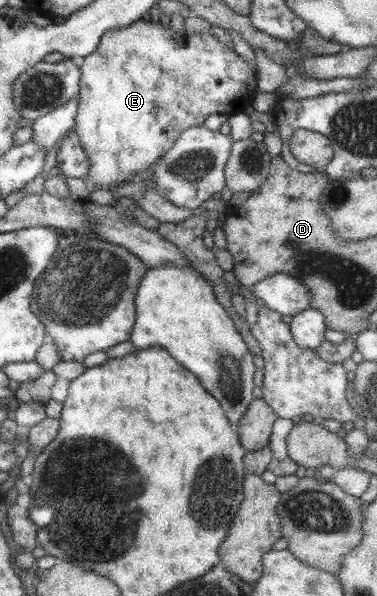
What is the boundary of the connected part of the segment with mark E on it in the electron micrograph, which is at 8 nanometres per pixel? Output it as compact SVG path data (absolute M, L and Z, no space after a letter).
M148 17L130 26L107 30L92 55L79 61L77 115L71 128L85 152L88 170L83 180L90 190L109 190L123 184L127 178L142 175L165 152L168 152L182 130L203 124L209 114L241 113L252 104L257 94L257 70L251 71L231 49L223 47L213 35L183 34L184 44L177 45L170 28L163 29Z

